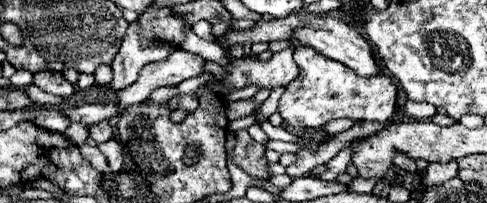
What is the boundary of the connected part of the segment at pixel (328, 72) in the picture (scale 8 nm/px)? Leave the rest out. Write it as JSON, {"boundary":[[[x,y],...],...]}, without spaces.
{"boundary":[[[296,46],[294,60],[300,68],[296,80],[284,88],[284,94],[278,102],[280,116],[294,128],[320,128],[332,120],[350,118],[356,122],[372,120],[372,122],[388,122],[394,114],[396,104],[396,84],[384,78],[360,78],[344,64],[336,64],[336,60],[328,60],[320,56],[314,48]]]}

